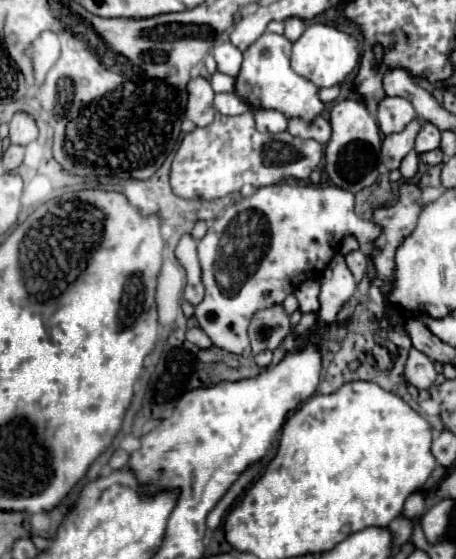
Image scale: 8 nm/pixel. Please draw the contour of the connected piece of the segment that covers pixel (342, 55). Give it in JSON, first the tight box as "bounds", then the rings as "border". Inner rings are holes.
{"bounds":[292,24,358,88],"border":[[[312,24],[304,30],[298,42],[292,46],[292,70],[304,78],[308,78],[318,88],[340,84],[358,64],[358,46],[356,40],[332,26]]]}

